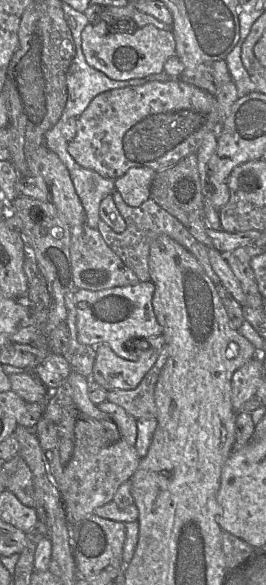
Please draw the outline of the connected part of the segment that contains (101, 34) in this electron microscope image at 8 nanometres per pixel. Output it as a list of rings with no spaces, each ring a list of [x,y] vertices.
[[[89,23],[82,32],[82,49],[87,63],[110,79],[126,81],[162,74],[166,61],[176,55],[176,42],[171,30],[146,25],[134,33],[122,33],[110,32],[109,27]]]

